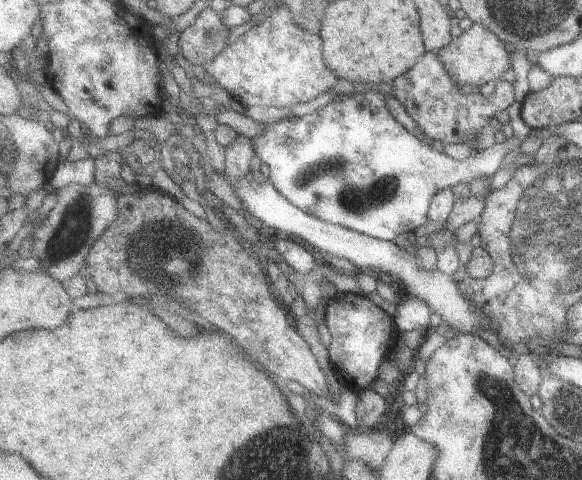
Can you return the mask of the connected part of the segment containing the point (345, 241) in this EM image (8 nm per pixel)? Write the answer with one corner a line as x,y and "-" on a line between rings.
250,170
245,178
238,178
238,180
228,178
226,172
222,171
220,174
231,185
247,211
279,236
291,236
303,241
310,248
330,256
343,257
356,266
357,270
386,272
398,283
403,294
407,294
408,297
422,298
435,314
438,314
451,328
458,330
460,334
475,334
480,330
491,330
498,336
500,324
490,314
486,314
478,304
470,302
462,292
459,283
454,282
454,278
446,276
439,270
422,268
412,250
402,250
396,242
381,240
344,228
344,226
330,224
304,212
302,208
294,206
284,194
281,194
269,176
262,172

